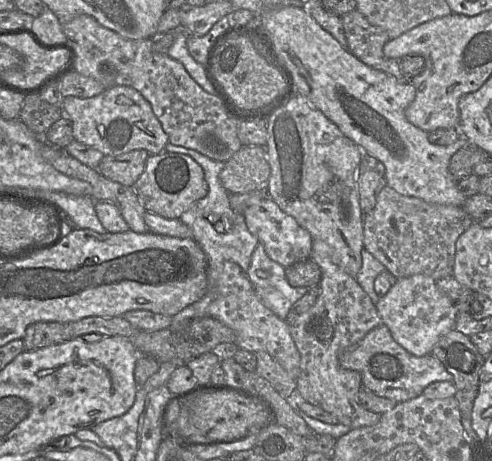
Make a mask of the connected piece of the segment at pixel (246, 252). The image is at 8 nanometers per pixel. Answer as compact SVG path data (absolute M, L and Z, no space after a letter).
M170 142L166 144L165 151L170 153L186 154L192 157L202 167L205 180L209 187L208 194L197 201L179 218L182 223L191 229L193 234L192 238L199 244L208 259L207 293L200 300L189 305L172 317L172 324L169 327L173 330L180 330L188 321L208 316L207 308L211 301L215 298L215 281L221 274L226 261L232 261L238 264L243 271L247 272L251 263L252 254L257 247L259 240L248 230L244 216L233 211L230 206L230 193L228 193L221 185L219 177L221 171L225 167L224 162L212 160L195 150L173 145Z

